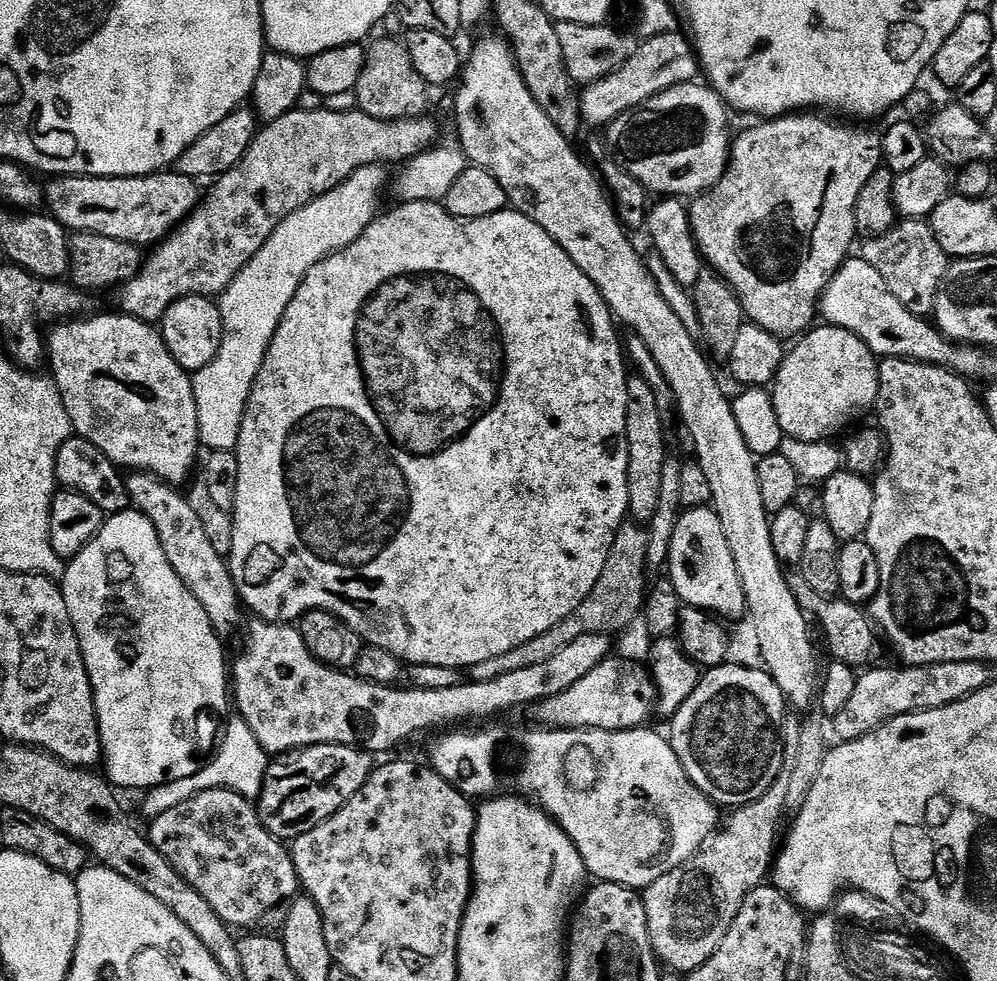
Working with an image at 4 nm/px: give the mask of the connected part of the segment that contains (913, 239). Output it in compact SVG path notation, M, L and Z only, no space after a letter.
M901 219L888 232L883 232L880 236L868 236L865 241L860 252L858 248L859 259L870 262L870 266L874 266L878 270L878 274L882 274L890 294L894 294L894 298L898 298L898 302L902 302L902 306L909 308L916 316L927 317L933 311L940 279L946 274L950 263L950 257L943 252L929 221L927 219Z

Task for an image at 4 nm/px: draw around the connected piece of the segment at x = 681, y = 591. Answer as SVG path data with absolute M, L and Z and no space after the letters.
M692 508L689 512L681 511L678 519L670 529L672 541L668 544L668 572L673 588L681 601L687 607L701 608L709 614L717 617L745 615L744 591L742 582L738 578L738 570L734 566L734 554L730 554L730 546L726 542L726 534L722 530L722 522L718 518L715 508Z

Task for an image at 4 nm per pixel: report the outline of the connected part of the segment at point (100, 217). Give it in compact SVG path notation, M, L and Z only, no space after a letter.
M175 170L151 176L61 176L46 184L46 208L73 233L93 232L137 246L155 246L198 204L197 181Z

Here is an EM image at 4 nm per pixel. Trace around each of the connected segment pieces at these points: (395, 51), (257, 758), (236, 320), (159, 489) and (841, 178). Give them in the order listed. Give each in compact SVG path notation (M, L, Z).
M376 40L367 45L364 65L354 89L355 107L370 118L401 120L403 116L415 116L425 111L430 85L414 70L410 54L403 43L396 40Z
M233 718L224 728L224 737L220 740L220 749L211 753L210 759L203 768L199 768L194 774L185 778L172 779L168 783L149 789L143 796L142 812L145 819L151 820L164 814L178 803L192 798L194 794L205 792L211 788L225 788L242 794L245 798L255 801L260 795L261 786L264 784L264 776L268 773L270 763L269 753L254 738L254 730L246 726L246 722L239 718Z
M367 164L349 180L343 180L329 192L315 196L297 212L291 212L262 248L241 266L228 289L220 293L218 303L224 323L220 349L205 368L192 376L200 443L205 449L235 449L252 387L280 319L286 314L286 306L290 306L298 286L315 264L334 252L341 252L372 225L378 215L376 203L380 200L380 187L386 184L383 170L380 164Z
M131 473L125 479L125 485L131 503L137 511L150 518L167 561L183 584L194 594L194 598L201 602L216 634L226 636L232 633L240 622L242 601L237 594L236 583L225 557L218 554L211 545L210 538L207 537L206 530L203 529L202 522L187 497L178 494L179 491L173 485L168 485L148 473Z
M789 114L786 116L777 116L775 118L765 119L763 122L756 122L753 128L748 128L744 133L741 134L740 137L733 139L730 144L730 155L728 158L728 168L725 169L722 174L720 181L717 184L713 185L712 188L707 191L701 192L699 196L695 197L691 201L690 204L690 221L692 223L692 236L696 239L696 246L700 250L701 257L706 261L707 267L711 269L713 272L717 272L722 279L727 282L732 289L736 292L736 297L740 300L740 305L744 307L744 315L747 317L749 321L753 324L757 324L762 330L766 330L770 334L774 334L775 336L779 336L781 338L789 338L788 336L792 336L791 338L799 337L801 334L807 333L809 331L812 319L817 319L818 316L818 305L820 303L820 295L824 293L824 290L829 282L832 280L833 274L836 273L836 269L840 267L841 264L844 263L845 260L849 259L850 253L848 252L852 248L852 239L855 236L858 236L858 229L856 227L856 199L858 198L858 194L862 190L862 186L866 186L866 182L870 182L870 178L876 173L876 169L881 167L882 157L880 154L880 142L881 137L879 135L876 136L872 132L867 132L867 127L864 126L856 126L860 128L851 128L851 123L841 122L836 118L829 118L824 114Z

